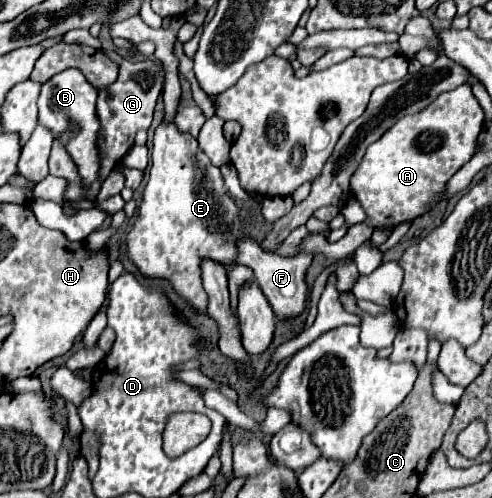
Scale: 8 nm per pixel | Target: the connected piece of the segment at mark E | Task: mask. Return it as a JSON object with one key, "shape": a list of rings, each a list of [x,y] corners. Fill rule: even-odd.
{"shape":[[[173,120],[161,122],[153,134],[151,170],[149,170],[149,182],[143,192],[143,202],[139,206],[139,220],[135,222],[133,230],[127,236],[129,258],[137,264],[137,268],[145,276],[167,278],[173,284],[173,288],[191,302],[195,310],[205,312],[207,294],[203,292],[203,286],[201,286],[199,260],[207,256],[209,260],[219,260],[227,266],[233,264],[235,236],[239,236],[239,232],[243,232],[243,226],[239,220],[239,208],[235,200],[229,198],[219,168],[213,166],[211,160],[207,160],[203,150],[199,150],[197,138],[193,138],[187,132],[181,132]]]}

